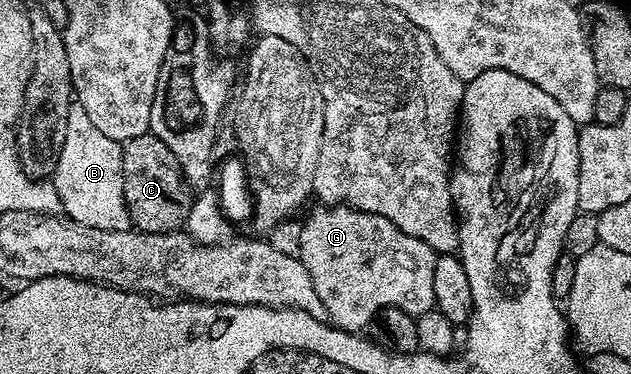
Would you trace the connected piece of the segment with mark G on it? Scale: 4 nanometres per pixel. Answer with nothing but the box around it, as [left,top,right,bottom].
[298,204,437,332]

